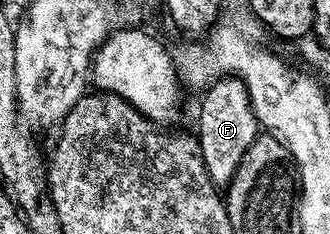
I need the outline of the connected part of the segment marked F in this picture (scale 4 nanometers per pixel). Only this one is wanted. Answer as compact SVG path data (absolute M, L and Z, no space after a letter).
M225 76L213 82L207 90L203 91L200 102L200 147L202 160L206 164L206 172L217 188L226 188L232 182L242 156L246 156L246 148L254 144L258 136L258 123L250 96L246 92L246 84L235 76Z

